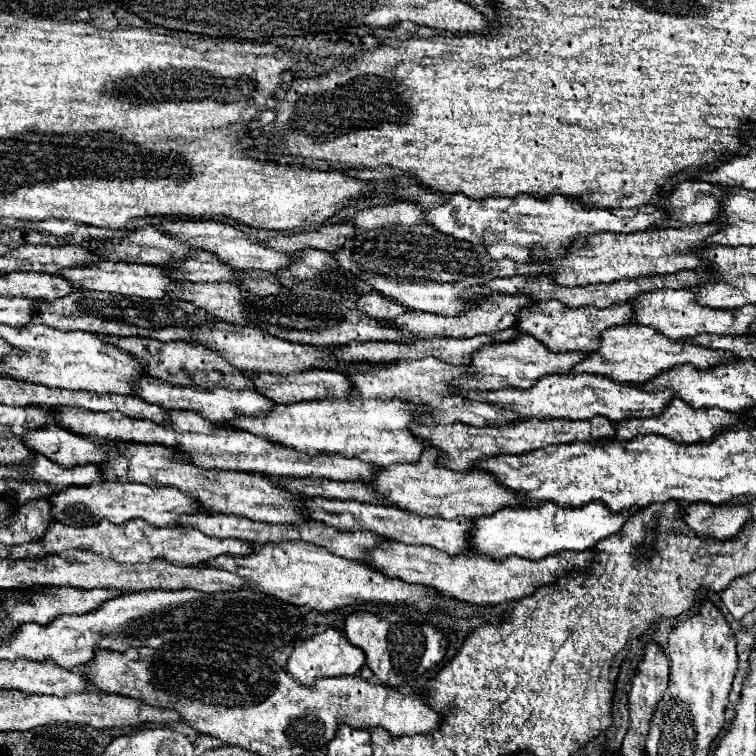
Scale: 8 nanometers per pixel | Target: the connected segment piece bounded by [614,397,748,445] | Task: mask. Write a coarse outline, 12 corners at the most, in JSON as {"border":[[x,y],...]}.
{"border":[[674,397],[656,417],[616,423],[616,441],[662,435],[710,441],[748,419]]}

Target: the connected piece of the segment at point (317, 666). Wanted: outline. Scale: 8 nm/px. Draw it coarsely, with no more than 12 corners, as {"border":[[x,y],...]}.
{"border":[[338,629],[296,645],[286,669],[300,683],[356,675],[366,655]]}

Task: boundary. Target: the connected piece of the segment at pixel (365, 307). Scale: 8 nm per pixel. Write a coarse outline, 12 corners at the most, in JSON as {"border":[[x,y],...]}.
{"border":[[366,293],[356,309],[372,319],[394,319],[410,313],[404,305]]}

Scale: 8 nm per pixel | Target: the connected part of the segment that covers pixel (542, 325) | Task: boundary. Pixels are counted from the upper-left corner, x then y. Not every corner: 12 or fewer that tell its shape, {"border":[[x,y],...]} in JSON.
{"border":[[538,301],[518,333],[546,349],[590,353],[604,329],[630,323],[628,303],[568,309]]}

